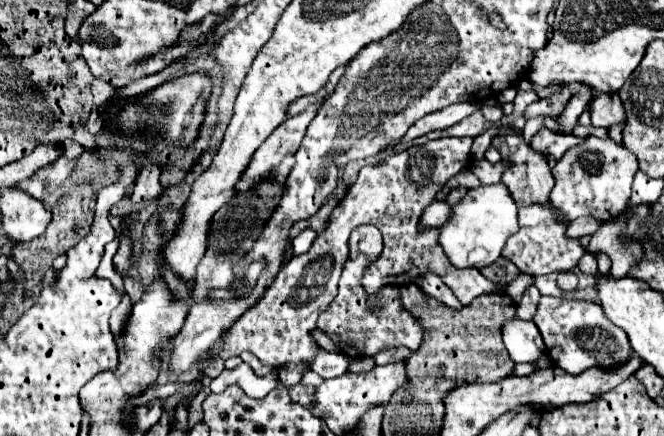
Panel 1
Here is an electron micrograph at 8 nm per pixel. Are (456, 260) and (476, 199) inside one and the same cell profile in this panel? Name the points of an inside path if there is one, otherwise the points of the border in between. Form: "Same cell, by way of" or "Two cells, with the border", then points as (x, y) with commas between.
Same cell, by way of (464, 227)

